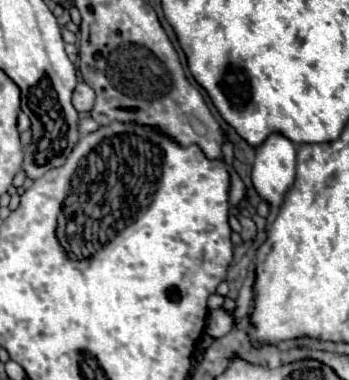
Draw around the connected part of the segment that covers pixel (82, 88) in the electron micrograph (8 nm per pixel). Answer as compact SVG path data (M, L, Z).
M79 83L73 93L73 107L79 113L89 113L93 107L93 101L95 101L95 91L87 83Z

